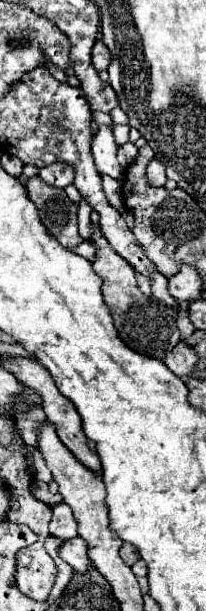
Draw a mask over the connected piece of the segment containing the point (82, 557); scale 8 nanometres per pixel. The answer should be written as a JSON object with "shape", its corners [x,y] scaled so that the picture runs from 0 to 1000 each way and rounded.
{"shape":[[[388,881],[320,884],[291,897],[291,913],[330,920],[369,936],[427,936],[427,923],[447,923],[447,917],[427,917],[427,890],[408,890]]]}

